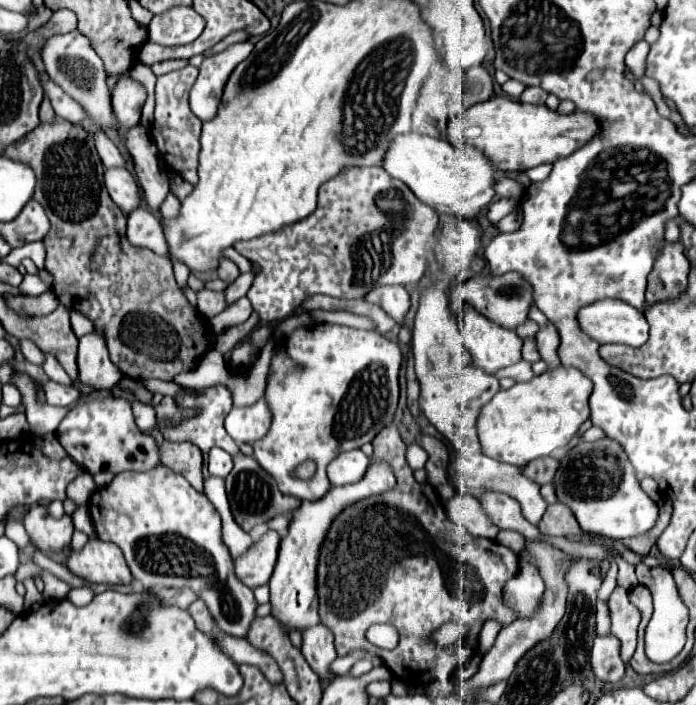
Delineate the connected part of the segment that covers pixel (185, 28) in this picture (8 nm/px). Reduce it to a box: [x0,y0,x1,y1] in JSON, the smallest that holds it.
[149,6,205,46]

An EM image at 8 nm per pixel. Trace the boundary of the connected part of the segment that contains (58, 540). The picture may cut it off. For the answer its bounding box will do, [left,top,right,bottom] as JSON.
[23,508,75,554]

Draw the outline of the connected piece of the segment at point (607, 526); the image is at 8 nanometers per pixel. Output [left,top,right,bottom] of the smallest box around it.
[553,438,659,540]

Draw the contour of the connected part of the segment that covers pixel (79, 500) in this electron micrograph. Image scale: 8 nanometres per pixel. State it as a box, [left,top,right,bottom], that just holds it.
[67,474,95,506]

